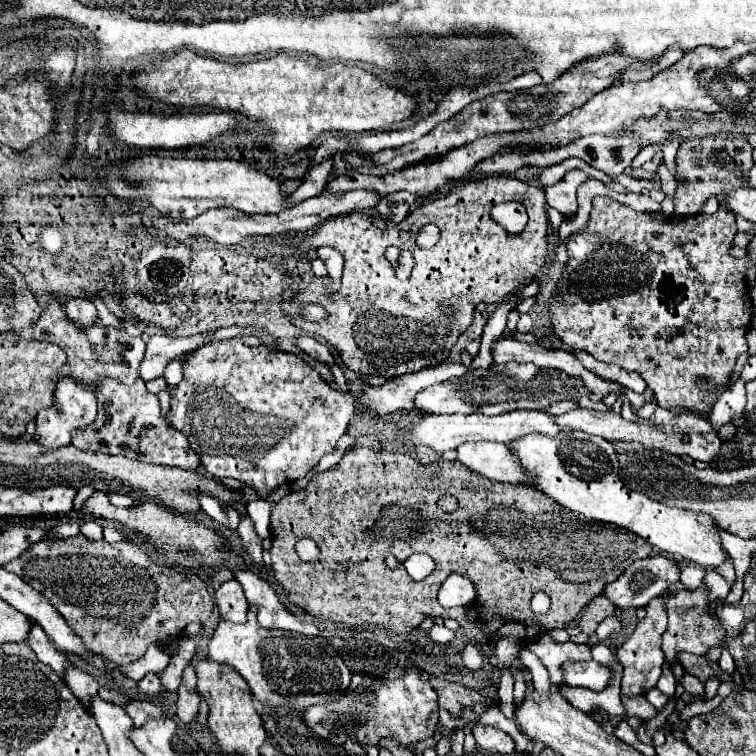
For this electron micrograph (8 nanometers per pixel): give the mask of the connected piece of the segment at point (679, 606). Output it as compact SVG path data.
M700 586L694 592L674 594L674 598L670 598L666 602L666 608L668 608L668 630L664 634L662 650L671 667L673 659L679 652L686 651L700 656L700 654L706 654L712 646L718 646L718 642L724 638L722 624L714 616L710 616L706 586Z

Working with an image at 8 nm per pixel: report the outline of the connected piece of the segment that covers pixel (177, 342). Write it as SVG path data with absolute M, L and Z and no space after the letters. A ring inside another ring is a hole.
M212 332L194 334L188 338L170 338L162 334L154 334L146 346L146 358L140 366L142 380L154 380L164 374L166 366L174 360L180 360L184 354L194 352L210 342Z

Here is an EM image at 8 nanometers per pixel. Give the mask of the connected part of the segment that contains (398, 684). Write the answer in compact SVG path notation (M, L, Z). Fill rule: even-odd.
M408 670L402 678L388 682L380 682L366 674L352 674L346 696L336 702L312 706L310 718L314 720L318 742L332 746L340 746L348 738L362 748L378 746L382 738L396 738L400 744L412 746L434 734L438 724L438 694L420 676L420 670Z

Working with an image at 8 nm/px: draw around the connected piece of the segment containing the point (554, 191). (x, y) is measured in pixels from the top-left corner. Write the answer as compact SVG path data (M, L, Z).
M570 170L558 184L548 186L544 190L546 204L550 208L558 208L564 216L574 216L576 208L576 188L588 178L586 172L582 170Z

